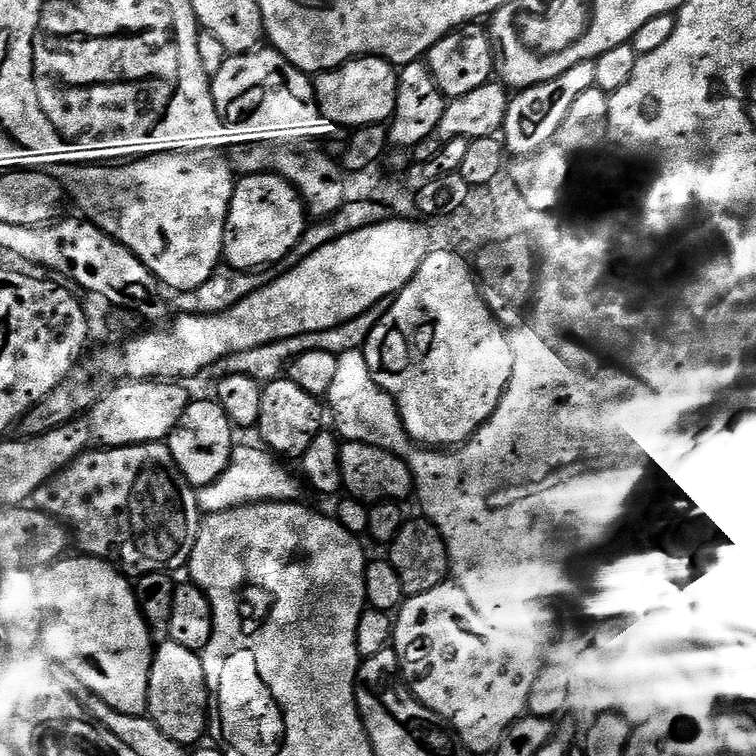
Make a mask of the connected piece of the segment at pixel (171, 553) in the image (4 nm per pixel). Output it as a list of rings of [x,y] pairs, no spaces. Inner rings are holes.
[[[163,439],[131,440],[121,444],[90,446],[77,460],[67,464],[57,476],[45,482],[32,495],[31,503],[71,529],[70,536],[78,547],[78,555],[112,565],[125,581],[137,580],[142,574],[177,571],[177,562],[194,542],[194,534],[202,515],[202,501],[197,481],[192,480],[168,449]]]

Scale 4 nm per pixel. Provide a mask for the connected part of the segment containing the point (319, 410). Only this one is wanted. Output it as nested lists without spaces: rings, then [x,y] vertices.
[[[273,378],[261,387],[254,427],[277,448],[275,451],[279,455],[304,456],[306,450],[325,435],[324,424],[326,428],[326,404],[321,393],[302,390],[295,382],[279,378]]]

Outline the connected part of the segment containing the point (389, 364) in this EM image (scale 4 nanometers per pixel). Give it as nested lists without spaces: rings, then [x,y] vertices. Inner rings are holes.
[[[447,254],[439,255],[429,255],[426,263],[418,270],[416,277],[381,311],[378,326],[374,326],[370,338],[362,347],[370,378],[390,398],[405,439],[410,444],[420,446],[426,451],[423,453],[449,456],[469,444],[496,417],[496,413],[504,405],[504,401],[508,398],[508,390],[512,386],[512,375],[516,373],[516,353],[513,345],[508,345],[509,337],[491,319],[486,318],[477,297],[474,295],[473,285],[466,275],[465,269],[464,272],[460,269],[463,268],[461,261],[455,260],[453,256]]]

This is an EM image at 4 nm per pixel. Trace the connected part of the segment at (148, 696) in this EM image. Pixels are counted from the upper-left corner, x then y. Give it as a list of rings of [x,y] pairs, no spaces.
[[[167,642],[157,644],[149,651],[143,715],[147,716],[155,728],[162,730],[166,738],[193,742],[205,735],[206,694],[197,657]]]

